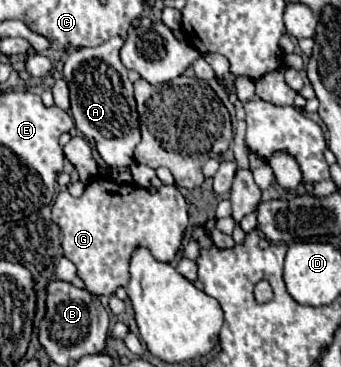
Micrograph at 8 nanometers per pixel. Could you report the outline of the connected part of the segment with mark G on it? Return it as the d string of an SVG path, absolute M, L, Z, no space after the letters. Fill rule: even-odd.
M91 179L81 197L71 197L69 193L59 193L53 209L51 221L61 229L61 247L65 257L77 267L79 279L95 295L113 295L117 287L129 283L129 263L135 249L145 247L157 261L173 261L181 249L183 233L189 225L187 221L187 203L175 185L165 185L155 193L129 183L113 183L109 179Z

